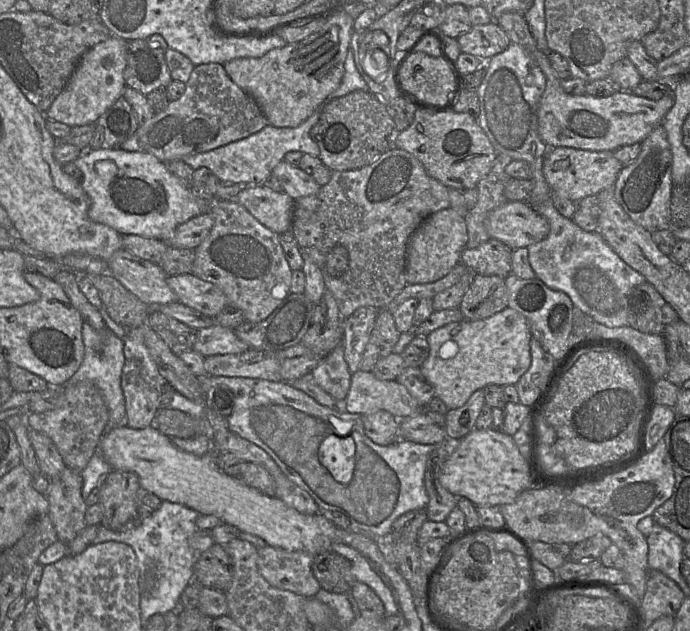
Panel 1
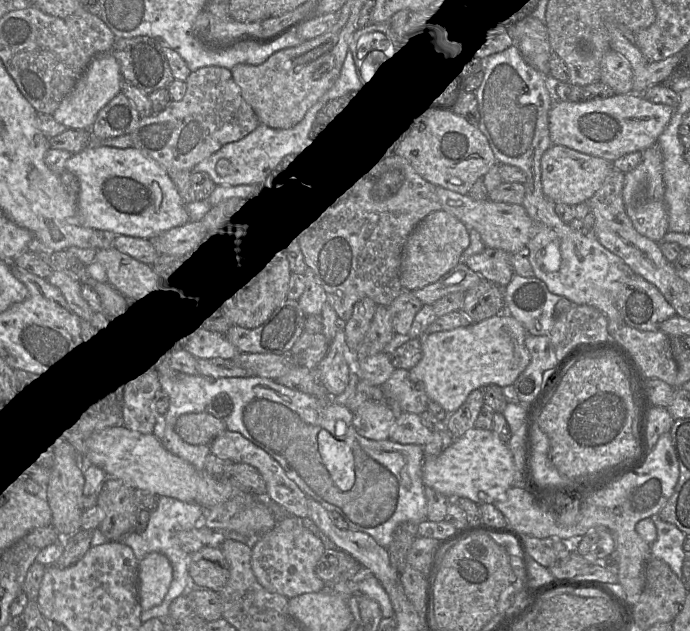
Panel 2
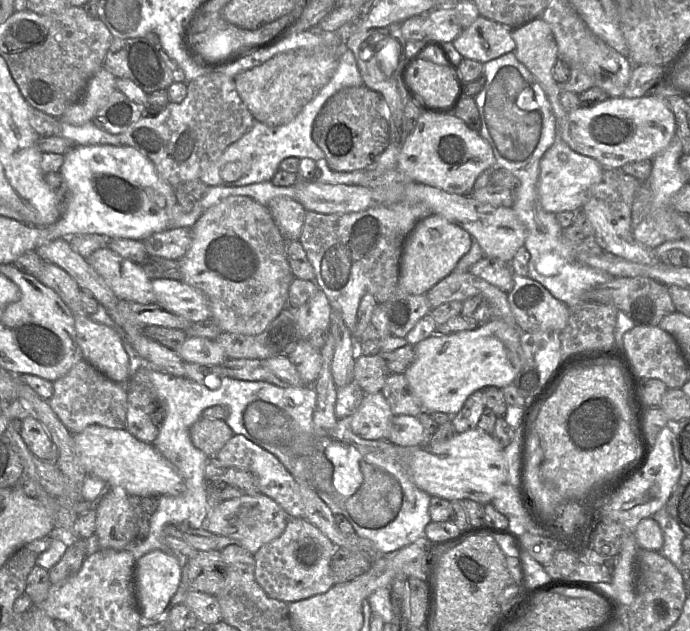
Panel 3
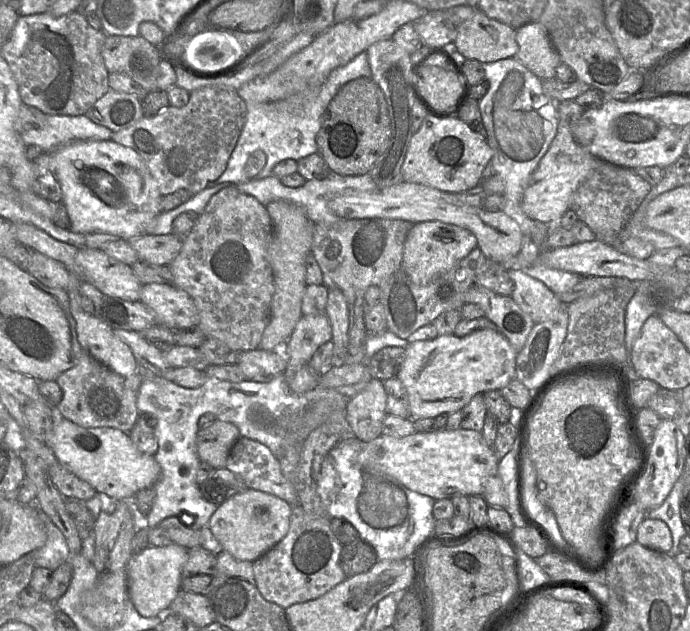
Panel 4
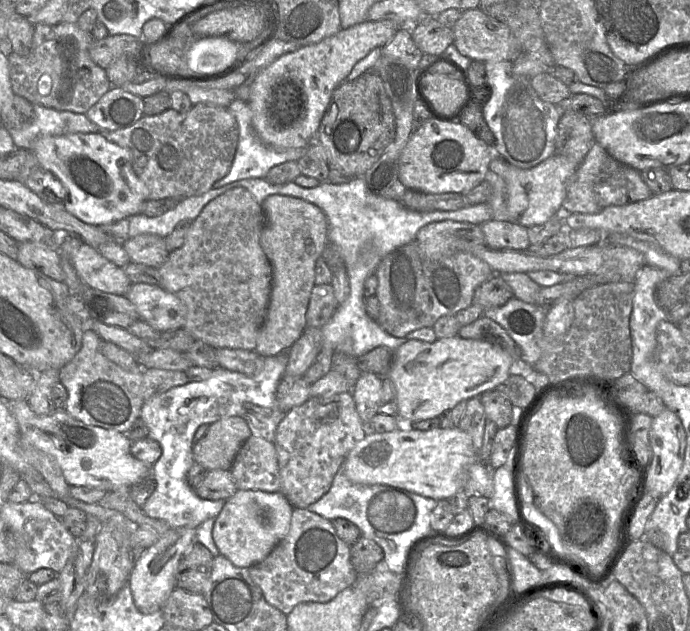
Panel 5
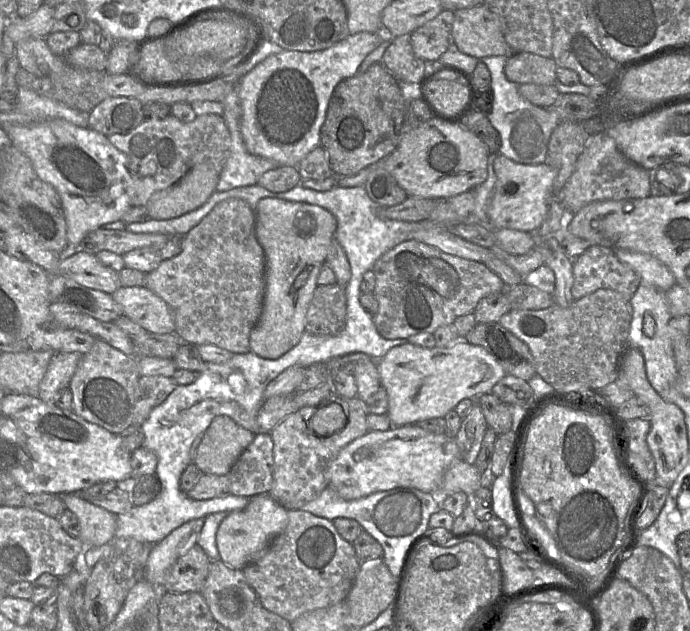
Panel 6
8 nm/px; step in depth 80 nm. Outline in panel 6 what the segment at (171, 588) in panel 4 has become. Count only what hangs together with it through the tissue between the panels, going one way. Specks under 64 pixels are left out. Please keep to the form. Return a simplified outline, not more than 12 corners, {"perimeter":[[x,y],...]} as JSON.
{"perimeter":[[205,518],[153,545],[143,580],[162,587],[174,562],[197,544]]}

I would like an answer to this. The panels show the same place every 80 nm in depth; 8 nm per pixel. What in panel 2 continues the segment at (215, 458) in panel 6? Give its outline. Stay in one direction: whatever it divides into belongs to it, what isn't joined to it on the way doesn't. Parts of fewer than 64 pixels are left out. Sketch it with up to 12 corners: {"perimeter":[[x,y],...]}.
{"perimeter":[[206,411],[183,414],[176,433],[191,445],[210,445],[227,428]]}

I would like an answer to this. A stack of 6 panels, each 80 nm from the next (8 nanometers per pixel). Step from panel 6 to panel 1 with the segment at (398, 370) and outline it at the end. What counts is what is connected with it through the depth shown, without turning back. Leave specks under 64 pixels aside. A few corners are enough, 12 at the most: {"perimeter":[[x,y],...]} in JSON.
{"perimeter":[[516,310],[452,322],[419,367],[448,410],[531,364]]}

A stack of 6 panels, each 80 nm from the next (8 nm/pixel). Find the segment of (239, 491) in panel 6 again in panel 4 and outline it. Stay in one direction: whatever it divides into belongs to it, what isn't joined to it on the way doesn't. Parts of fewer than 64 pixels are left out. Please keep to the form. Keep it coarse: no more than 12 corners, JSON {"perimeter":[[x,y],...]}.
{"perimeter":[[240,437],[225,468],[247,488],[299,505],[279,459]]}

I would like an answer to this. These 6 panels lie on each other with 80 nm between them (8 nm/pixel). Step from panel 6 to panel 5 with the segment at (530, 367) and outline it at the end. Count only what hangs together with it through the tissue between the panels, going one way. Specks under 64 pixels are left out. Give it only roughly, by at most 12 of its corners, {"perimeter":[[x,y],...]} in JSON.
{"perimeter":[[481,316],[461,326],[458,335],[477,339],[507,352],[521,351],[507,331]]}

